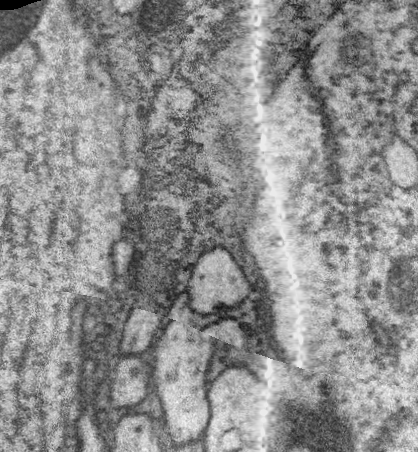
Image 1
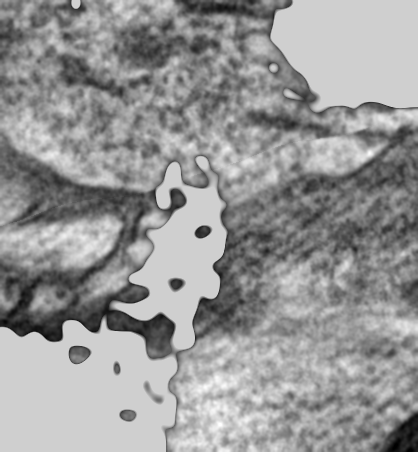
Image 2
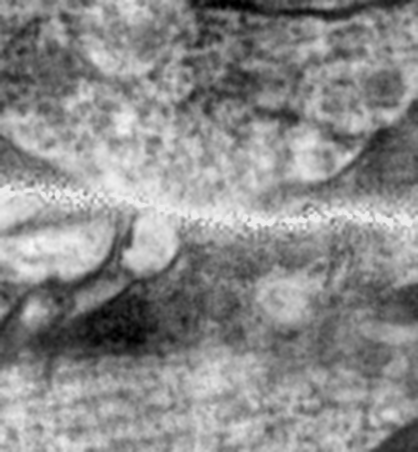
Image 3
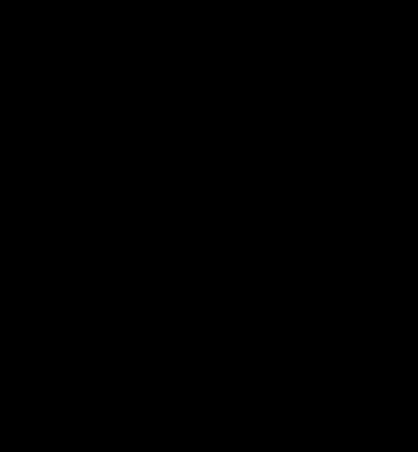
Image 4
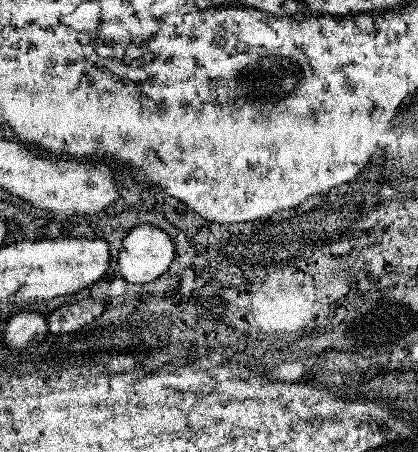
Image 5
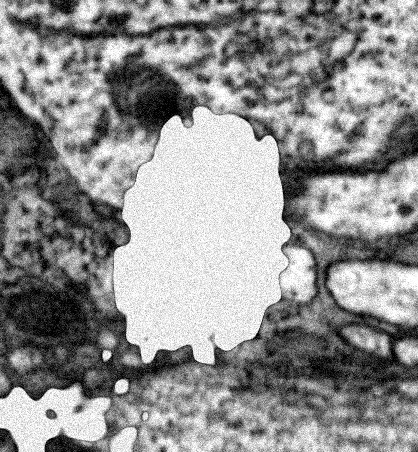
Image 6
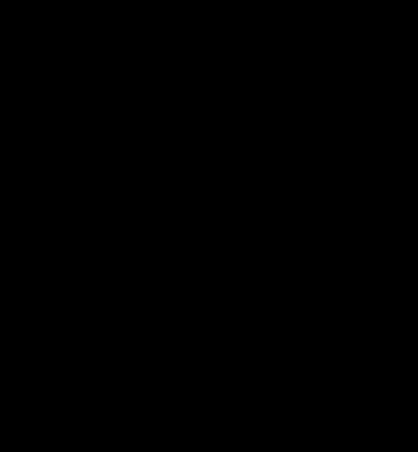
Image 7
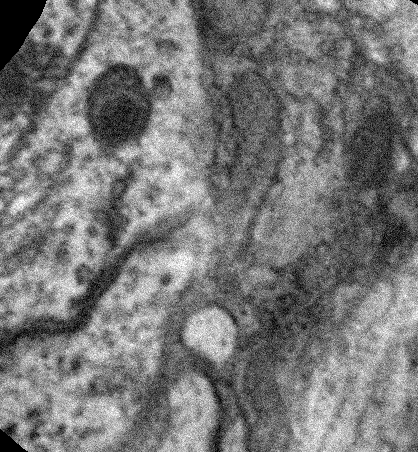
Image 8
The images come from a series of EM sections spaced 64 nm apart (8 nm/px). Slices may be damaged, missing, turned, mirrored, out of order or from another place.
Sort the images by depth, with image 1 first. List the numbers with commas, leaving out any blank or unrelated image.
1, 2, 3, 5, 6, 8

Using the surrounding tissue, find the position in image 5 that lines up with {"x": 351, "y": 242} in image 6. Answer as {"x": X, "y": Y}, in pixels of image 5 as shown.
{"x": 83, "y": 226}

